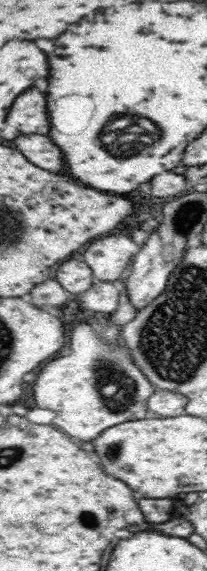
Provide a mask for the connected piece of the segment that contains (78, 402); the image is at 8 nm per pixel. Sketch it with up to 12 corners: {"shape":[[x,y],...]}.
{"shape":[[88,320],[32,387],[80,441],[144,418],[154,385]]}

